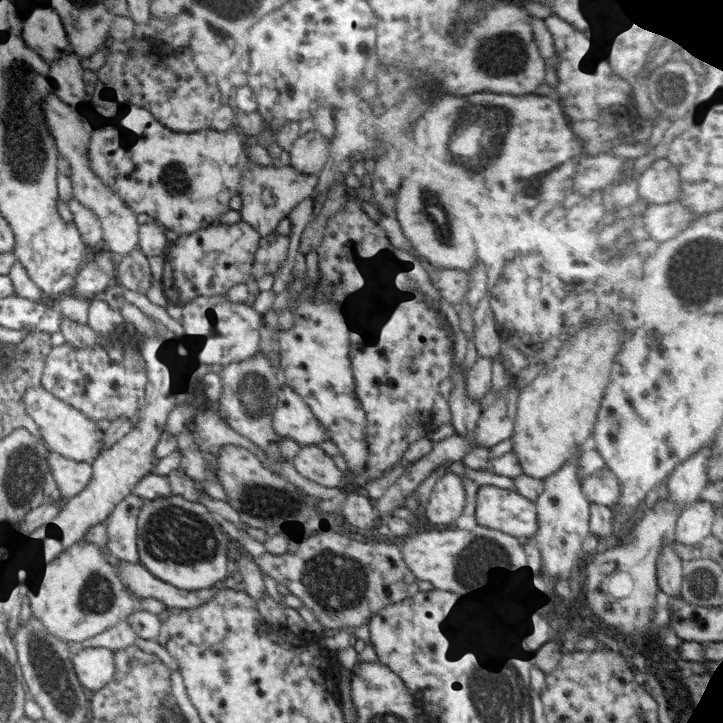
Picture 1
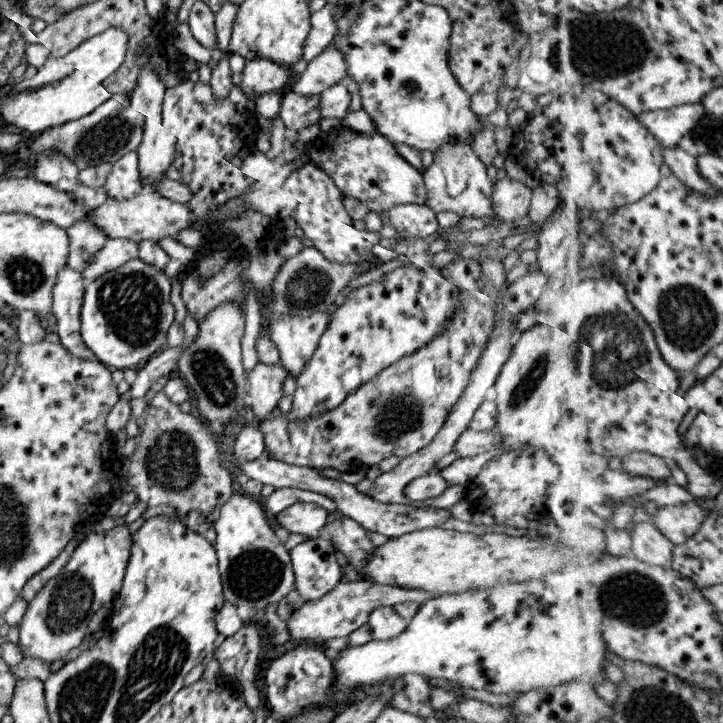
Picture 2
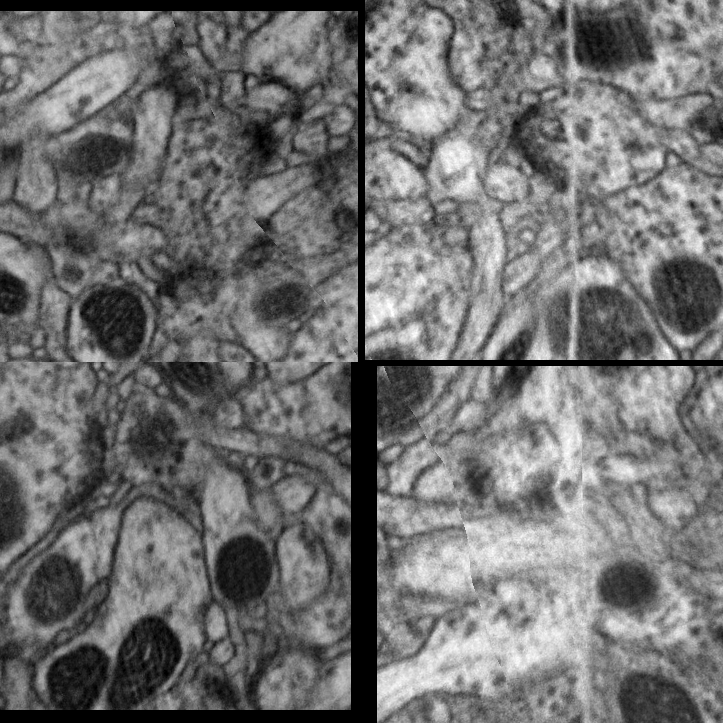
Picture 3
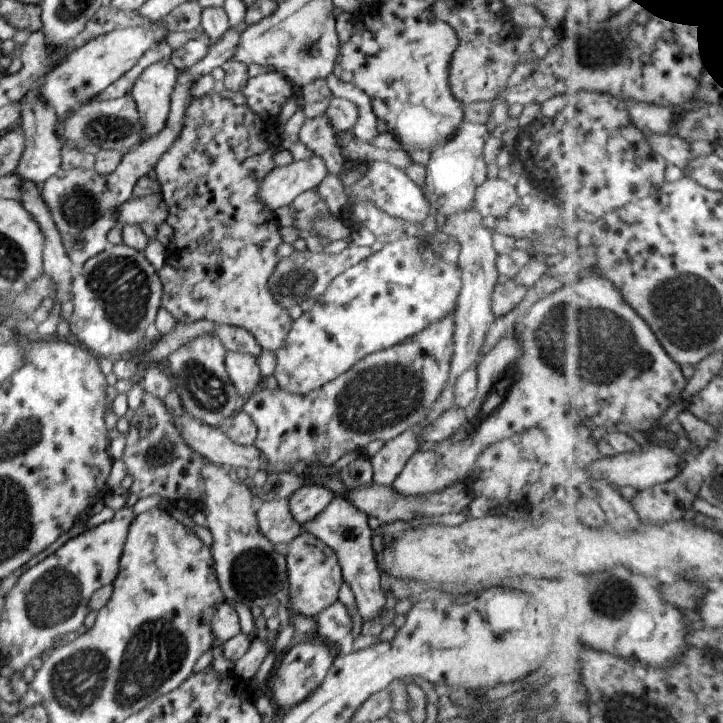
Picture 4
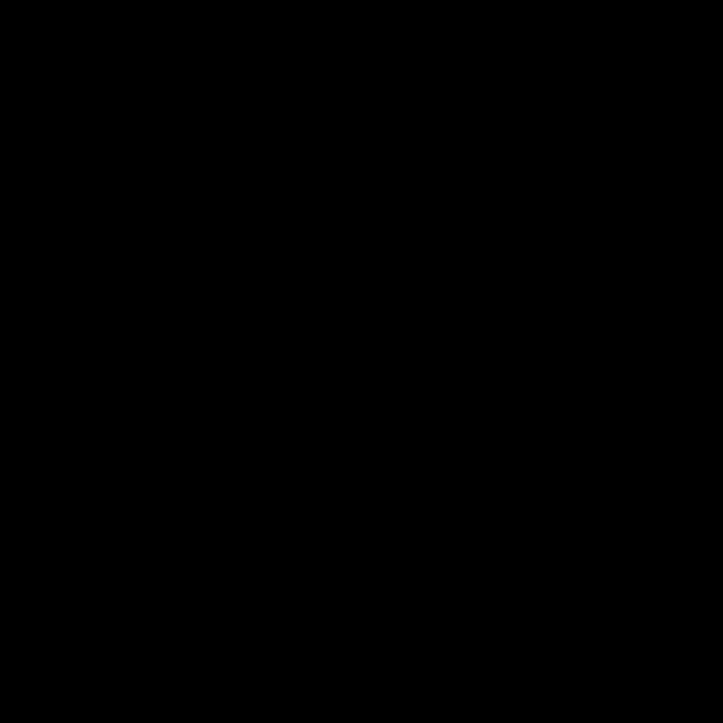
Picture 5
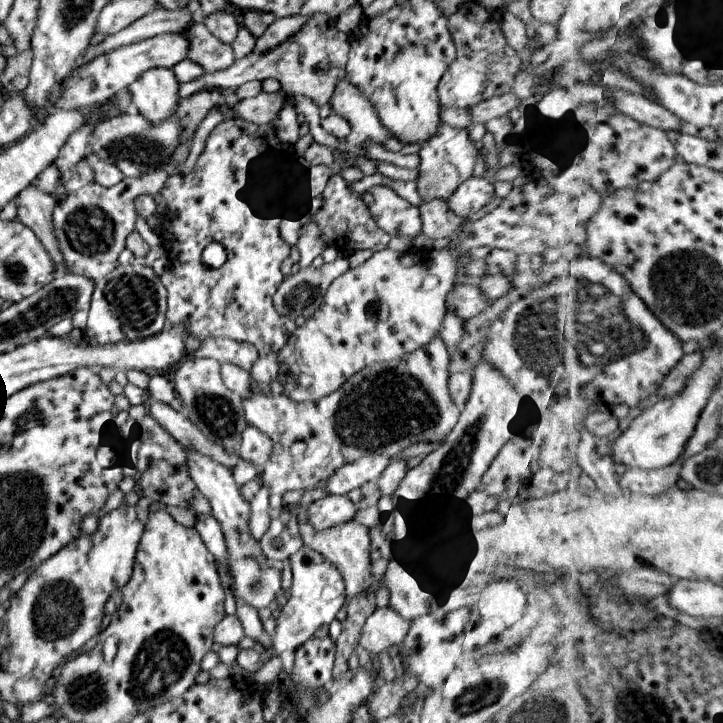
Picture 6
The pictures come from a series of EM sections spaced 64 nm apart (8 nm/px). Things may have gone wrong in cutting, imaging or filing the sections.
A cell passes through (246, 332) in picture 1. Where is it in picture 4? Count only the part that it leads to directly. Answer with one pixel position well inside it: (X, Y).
(309, 206)

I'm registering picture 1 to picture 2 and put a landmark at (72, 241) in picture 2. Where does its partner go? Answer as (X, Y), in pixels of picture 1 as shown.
(89, 544)

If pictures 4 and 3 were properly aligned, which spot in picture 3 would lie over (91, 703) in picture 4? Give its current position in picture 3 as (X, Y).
(91, 702)

